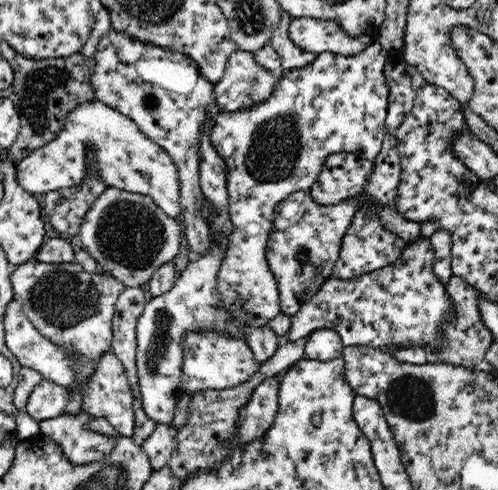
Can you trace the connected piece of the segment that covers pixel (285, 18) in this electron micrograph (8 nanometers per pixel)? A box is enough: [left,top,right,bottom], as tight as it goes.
[271,10,316,70]

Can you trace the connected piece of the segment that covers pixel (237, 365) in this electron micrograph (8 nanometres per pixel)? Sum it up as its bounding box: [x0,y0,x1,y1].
[182,332,259,394]

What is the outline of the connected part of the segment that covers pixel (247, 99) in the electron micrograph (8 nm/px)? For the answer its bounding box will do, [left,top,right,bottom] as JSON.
[213,50,278,112]

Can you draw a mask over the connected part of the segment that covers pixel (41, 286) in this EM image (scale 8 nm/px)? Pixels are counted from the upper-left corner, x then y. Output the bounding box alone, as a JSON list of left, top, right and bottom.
[11,261,125,414]

